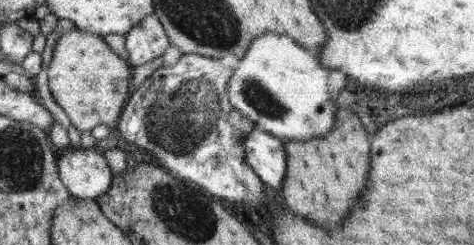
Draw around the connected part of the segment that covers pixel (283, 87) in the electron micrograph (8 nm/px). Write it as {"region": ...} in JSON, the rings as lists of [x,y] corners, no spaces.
{"region":[[[274,33],[258,35],[248,52],[242,55],[238,65],[232,70],[234,73],[230,75],[226,87],[230,103],[262,131],[278,136],[282,140],[306,141],[318,135],[328,135],[334,129],[337,95],[328,90],[328,75],[332,70],[322,66],[317,55],[297,45],[292,38],[286,35],[274,35]]]}

